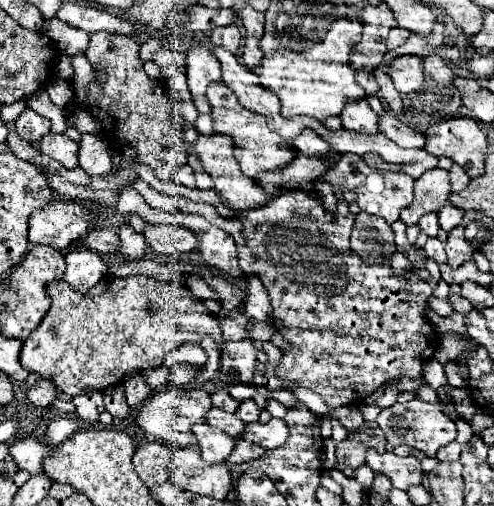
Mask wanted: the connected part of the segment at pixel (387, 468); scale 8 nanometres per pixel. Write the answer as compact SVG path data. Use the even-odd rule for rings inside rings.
M370 448L366 456L366 464L378 474L386 474L392 480L392 484L400 490L418 486L422 484L422 478L424 478L420 460L416 456L396 456L394 452L380 454Z

